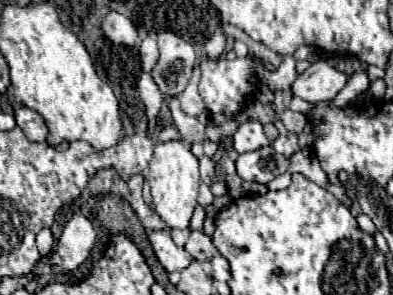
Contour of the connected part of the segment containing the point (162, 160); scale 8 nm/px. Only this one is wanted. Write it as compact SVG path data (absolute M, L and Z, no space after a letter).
M175 139L169 143L157 143L153 159L149 161L147 179L151 185L153 207L157 215L171 227L171 229L185 229L189 227L193 209L197 205L197 191L201 185L199 179L199 163L197 157L191 153L191 145L183 139Z

